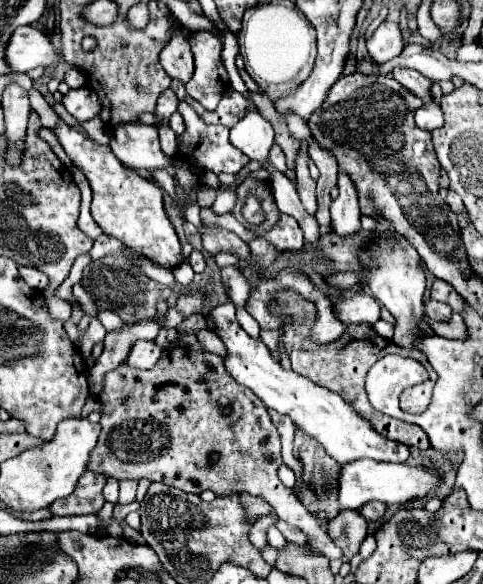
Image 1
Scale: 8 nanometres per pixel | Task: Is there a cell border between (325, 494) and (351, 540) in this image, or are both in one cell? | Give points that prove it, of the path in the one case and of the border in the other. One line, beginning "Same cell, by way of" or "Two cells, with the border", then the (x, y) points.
Two cells, with the border (327, 528), (328, 525), (332, 523), (334, 519), (337, 519), (337, 516), (342, 512), (342, 509)

